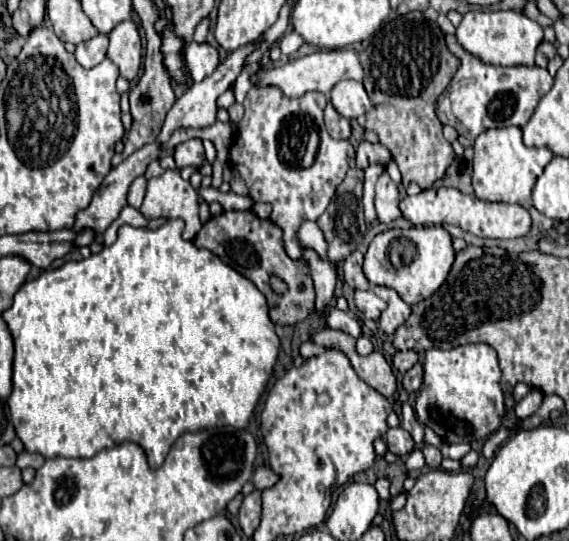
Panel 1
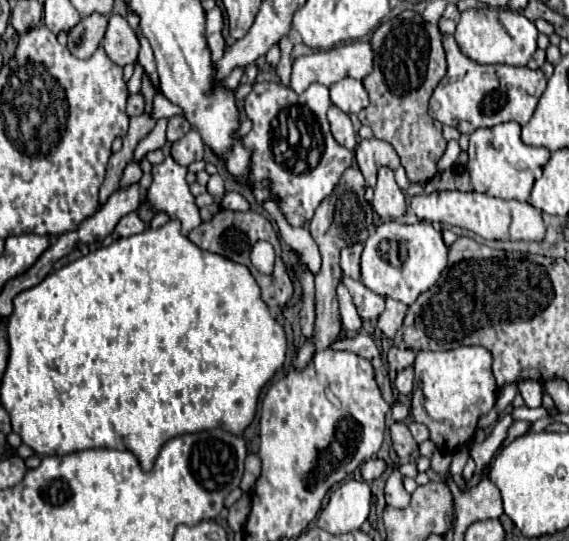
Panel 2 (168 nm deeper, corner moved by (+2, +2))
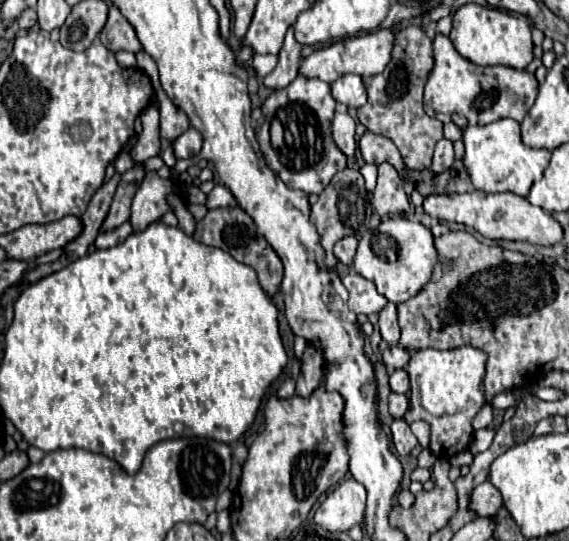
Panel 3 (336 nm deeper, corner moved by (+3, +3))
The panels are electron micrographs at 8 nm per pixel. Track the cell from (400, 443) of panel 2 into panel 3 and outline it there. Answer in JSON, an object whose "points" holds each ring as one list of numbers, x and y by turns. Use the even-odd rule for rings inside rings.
{"points":[[393,420,391,434,393,434,393,444,395,444,399,456,409,456,411,450,417,446,417,438,413,436,413,432,405,420]]}

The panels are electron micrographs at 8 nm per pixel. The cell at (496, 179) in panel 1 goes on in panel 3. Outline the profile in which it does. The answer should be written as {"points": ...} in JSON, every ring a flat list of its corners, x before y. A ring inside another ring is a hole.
{"points":[[501,118,487,126,467,126,463,132,465,142,465,168,477,190,483,192,513,192,517,196,529,196,529,188,541,179,545,166,549,164,549,150,535,150,521,142,519,122]]}

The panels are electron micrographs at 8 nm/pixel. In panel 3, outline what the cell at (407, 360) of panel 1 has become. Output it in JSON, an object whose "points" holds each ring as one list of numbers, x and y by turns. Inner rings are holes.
{"points":[[398,345,389,347,382,354,382,362,389,375,396,369,407,368,410,358,408,351]]}

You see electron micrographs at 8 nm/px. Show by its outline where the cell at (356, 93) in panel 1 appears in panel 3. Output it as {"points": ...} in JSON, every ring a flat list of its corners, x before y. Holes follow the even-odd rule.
{"points":[[345,74,339,80,331,84,331,94,337,102,351,106,351,108,361,108,367,102,367,92,363,86,361,76]]}

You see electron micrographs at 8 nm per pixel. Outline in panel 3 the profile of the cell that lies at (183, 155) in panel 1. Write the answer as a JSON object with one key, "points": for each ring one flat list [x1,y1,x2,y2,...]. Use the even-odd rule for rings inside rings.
{"points":[[189,128,185,134,181,134,173,142,173,150,175,150,177,158,191,158,201,152,201,144,203,144,201,134,195,128]]}

